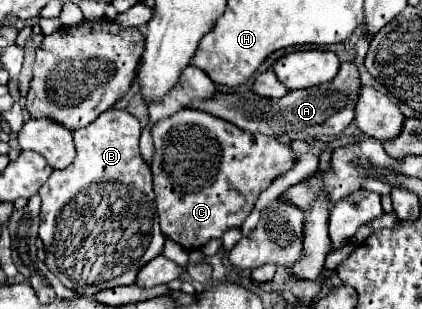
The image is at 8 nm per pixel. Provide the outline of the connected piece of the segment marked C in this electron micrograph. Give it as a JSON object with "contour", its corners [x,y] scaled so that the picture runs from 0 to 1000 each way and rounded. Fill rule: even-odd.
{"contour":[[[431,353],[360,411],[365,450],[365,625],[384,754],[441,812],[474,806],[531,748],[569,735],[602,676],[611,631],[701,528],[687,469],[621,430],[583,430],[498,366]],[[427,469],[469,469],[455,495],[427,495]],[[469,495],[469,508],[460,508]]]}

